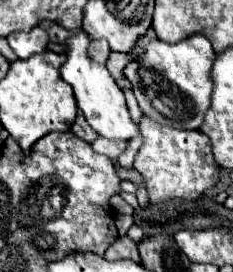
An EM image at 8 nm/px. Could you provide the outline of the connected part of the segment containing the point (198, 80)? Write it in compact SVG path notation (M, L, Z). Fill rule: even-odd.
M201 34L189 36L189 40L181 40L177 44L153 40L147 44L143 58L125 68L125 76L131 80L133 94L145 116L173 128L197 130L203 124L203 116L211 104L213 62L213 46Z

